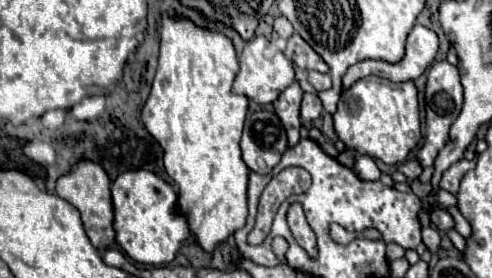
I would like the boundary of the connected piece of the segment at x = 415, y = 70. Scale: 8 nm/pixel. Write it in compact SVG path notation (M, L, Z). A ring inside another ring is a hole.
M415 25L407 37L407 45L405 45L405 55L401 61L397 63L385 63L381 59L365 59L361 63L355 63L353 67L349 67L349 71L343 75L343 91L349 89L355 81L367 77L367 75L377 75L377 77L385 77L393 83L401 83L401 81L411 81L417 79L435 59L439 47L439 39L437 35L423 27L423 25Z

